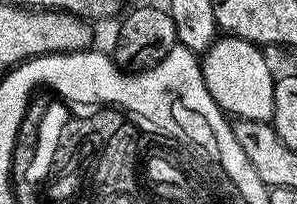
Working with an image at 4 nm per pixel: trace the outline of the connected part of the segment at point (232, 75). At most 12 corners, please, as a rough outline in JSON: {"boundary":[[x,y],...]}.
{"boundary":[[221,35],[203,53],[206,90],[229,117],[271,121],[265,49]]}

